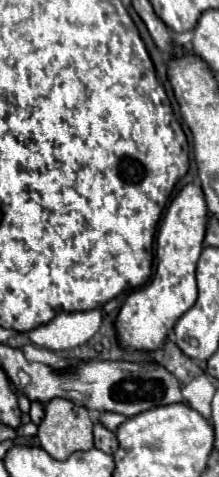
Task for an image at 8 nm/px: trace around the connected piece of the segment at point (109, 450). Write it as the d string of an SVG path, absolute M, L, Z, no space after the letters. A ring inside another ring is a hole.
M100 422L94 424L94 446L106 454L114 454L118 450L118 440L116 434L104 428Z

